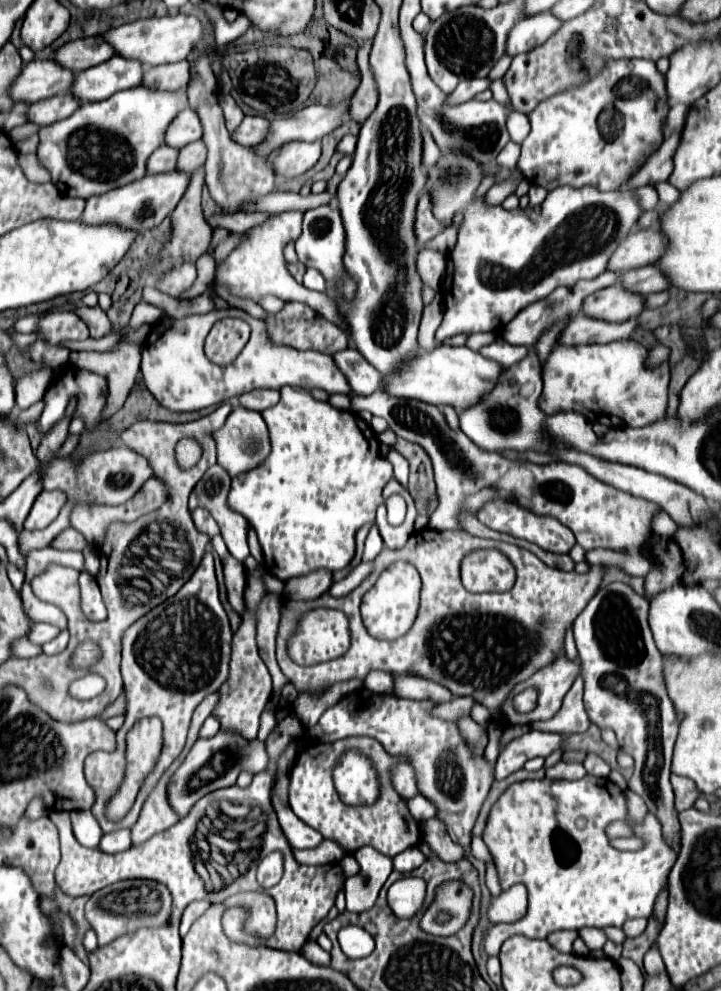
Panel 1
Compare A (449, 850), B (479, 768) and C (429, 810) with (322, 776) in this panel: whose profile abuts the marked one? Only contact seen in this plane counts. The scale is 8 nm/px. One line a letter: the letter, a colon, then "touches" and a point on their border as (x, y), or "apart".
A: touches (421, 831)
B: touches (365, 736)
C: touches (412, 814)

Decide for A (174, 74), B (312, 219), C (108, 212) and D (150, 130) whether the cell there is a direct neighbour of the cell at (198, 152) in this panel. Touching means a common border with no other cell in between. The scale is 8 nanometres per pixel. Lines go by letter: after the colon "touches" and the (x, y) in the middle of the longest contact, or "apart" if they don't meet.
A: apart
B: apart
C: touches (183, 171)
D: apart

